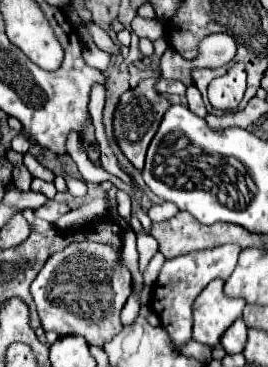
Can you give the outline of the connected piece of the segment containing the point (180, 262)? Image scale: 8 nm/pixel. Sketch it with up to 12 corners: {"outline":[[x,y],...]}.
{"outline":[[239,246],[167,260],[149,306],[175,350],[191,340],[191,308],[227,280]]}

